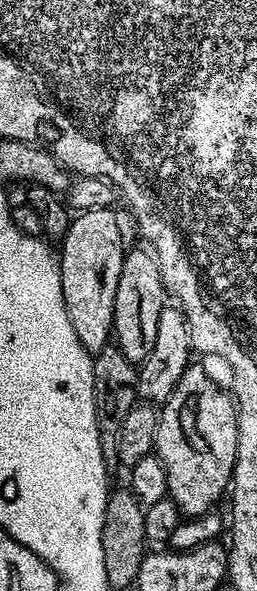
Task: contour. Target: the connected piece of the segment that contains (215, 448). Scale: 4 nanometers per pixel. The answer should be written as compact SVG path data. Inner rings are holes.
M189 366L185 374L181 374L181 382L173 390L173 394L162 405L159 412L159 425L155 435L154 455L165 466L167 475L167 495L178 506L184 517L194 518L204 516L206 512L216 507L219 499L224 499L229 485L232 483L231 475L237 472L235 455L237 454L237 409L232 393L222 392L213 381L207 377L203 368Z

